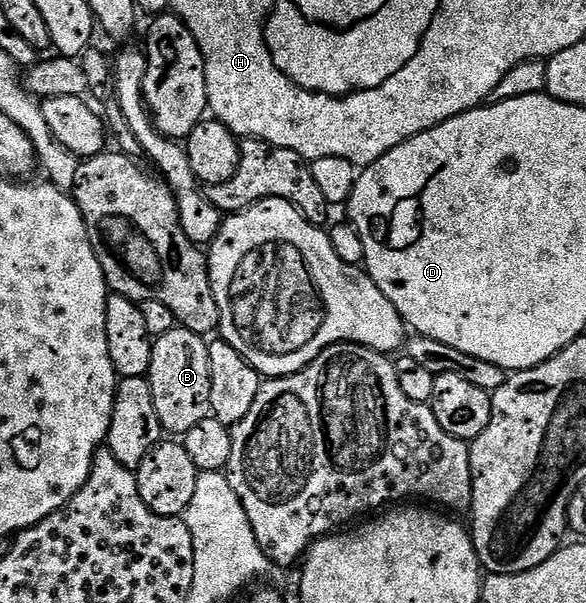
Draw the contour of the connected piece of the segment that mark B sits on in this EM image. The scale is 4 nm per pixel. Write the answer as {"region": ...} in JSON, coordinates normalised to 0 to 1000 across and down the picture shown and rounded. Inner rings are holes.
{"region":[[[302,544],[265,562],[249,625],[256,650],[263,650],[263,677],[270,683],[270,697],[288,721],[317,721],[324,710],[331,710],[331,703],[345,703],[345,697],[360,688],[358,590],[355,567],[343,556]]]}

